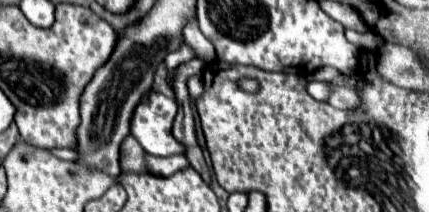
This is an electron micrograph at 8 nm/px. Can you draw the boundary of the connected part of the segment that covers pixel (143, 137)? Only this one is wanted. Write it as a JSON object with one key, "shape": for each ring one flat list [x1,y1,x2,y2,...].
{"shape":[[151,92,149,100,135,108,131,120,131,134,153,156,185,154,185,146,171,134,171,124,177,114,177,100]]}

